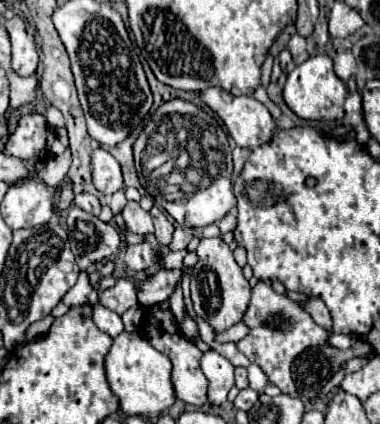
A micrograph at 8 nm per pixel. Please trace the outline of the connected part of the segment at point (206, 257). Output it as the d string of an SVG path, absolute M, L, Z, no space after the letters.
M221 237L201 239L195 253L199 257L197 265L191 271L191 299L195 313L203 317L215 331L223 331L241 321L251 297L249 281L243 277L243 269L237 265L233 251Z

